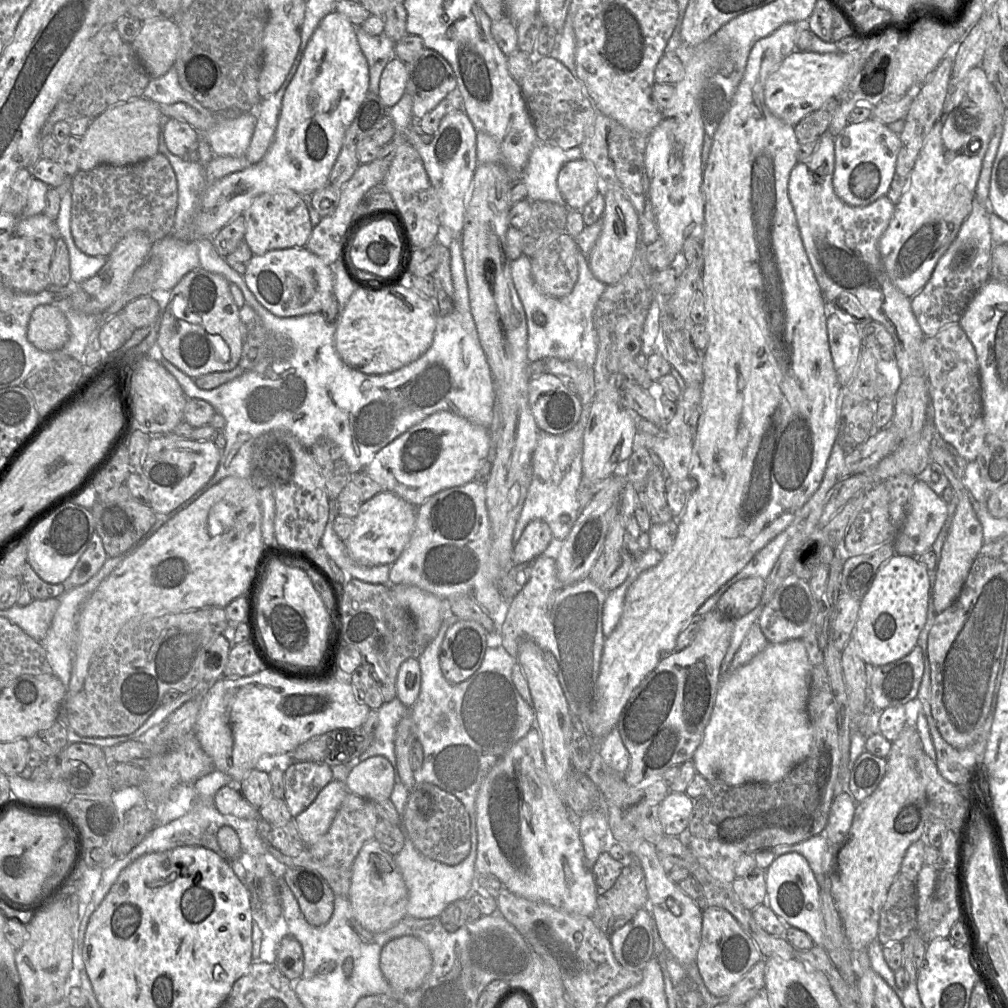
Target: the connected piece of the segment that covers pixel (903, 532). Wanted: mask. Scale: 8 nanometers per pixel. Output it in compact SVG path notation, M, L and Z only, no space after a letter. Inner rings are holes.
M916 480L907 515L893 540L896 554L917 556L932 545L948 517L947 503L925 482Z

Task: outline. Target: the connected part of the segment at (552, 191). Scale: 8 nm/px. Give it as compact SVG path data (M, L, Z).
M539 141L532 150L526 167L521 173L515 174L521 176L527 188L527 199L531 202L565 204L557 184L559 172L564 164L582 159L582 156L579 146L562 149Z

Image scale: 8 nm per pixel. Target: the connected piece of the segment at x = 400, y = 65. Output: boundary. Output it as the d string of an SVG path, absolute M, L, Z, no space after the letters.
M394 58L384 68L379 83L379 97L387 108L393 107L406 93L406 63Z

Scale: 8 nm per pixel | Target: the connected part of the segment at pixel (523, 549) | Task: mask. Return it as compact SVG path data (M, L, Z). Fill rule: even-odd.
M540 519L532 520L523 530L518 542L513 544L513 563L533 561L544 553L552 541L549 525Z

